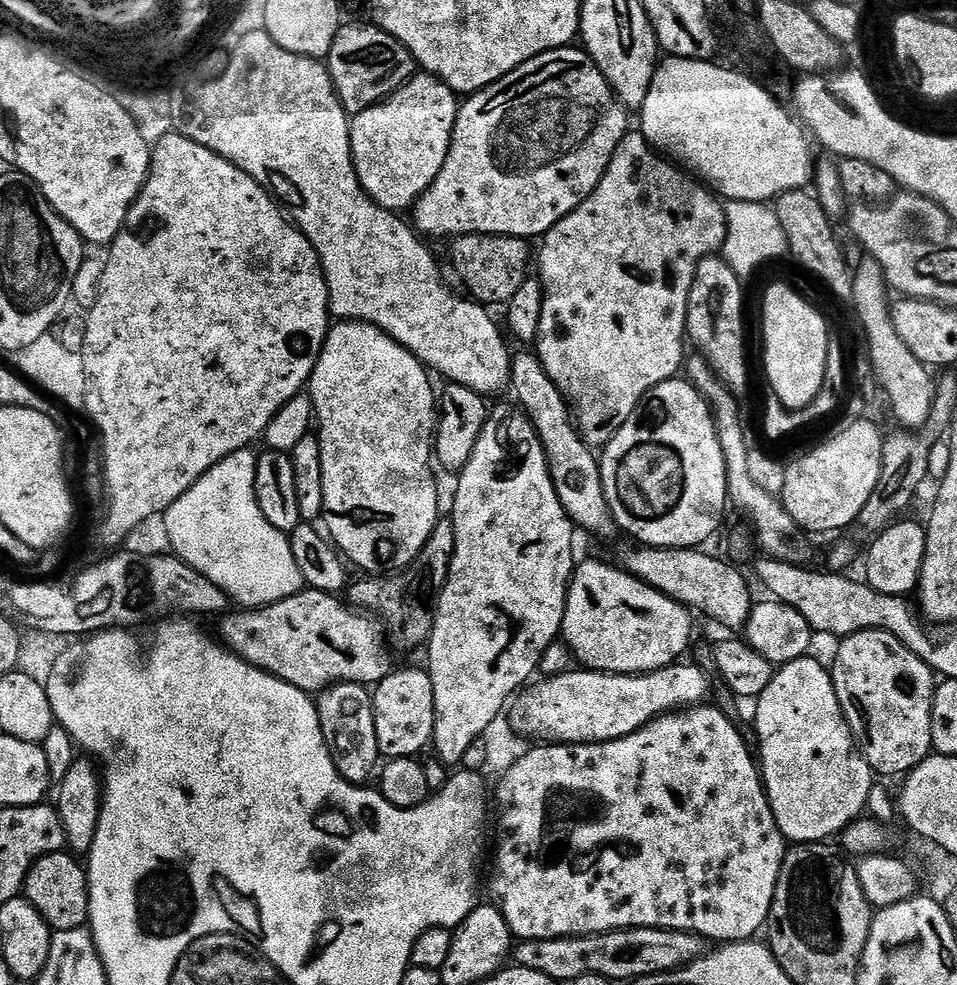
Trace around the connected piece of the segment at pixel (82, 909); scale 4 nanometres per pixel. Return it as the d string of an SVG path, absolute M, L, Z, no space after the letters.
M67 851L55 852L43 856L33 864L24 879L23 895L42 914L53 933L73 932L84 928L89 923L88 911L91 908L91 898L88 893L88 874L83 863L76 860L75 855Z

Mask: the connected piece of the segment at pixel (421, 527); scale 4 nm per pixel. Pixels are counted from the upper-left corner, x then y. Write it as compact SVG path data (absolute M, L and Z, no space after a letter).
M336 322L328 329L328 337L324 339L320 357L312 371L312 378L306 385L312 397L314 420L318 425L318 439L322 450L322 490L324 491L324 507L327 509L322 518L329 527L331 543L349 561L352 559L362 571L368 572L364 574L395 574L408 569L426 546L426 542L432 536L432 531L436 529L441 519L440 492L436 489L436 476L432 473L438 423L438 392L432 389L431 378L433 379L429 369L420 363L413 352L406 350L380 328L363 322Z

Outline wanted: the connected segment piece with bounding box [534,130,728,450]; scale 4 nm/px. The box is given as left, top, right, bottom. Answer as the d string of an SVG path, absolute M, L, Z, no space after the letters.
M629 131L622 138L618 150L610 158L610 166L602 174L598 186L566 218L557 222L550 231L544 233L540 248L540 273L538 279L544 286L542 302L542 322L536 336L535 355L539 356L546 374L560 387L560 393L568 401L574 419L580 429L580 436L593 450L602 450L622 430L626 418L642 402L642 398L654 386L673 379L684 364L684 344L688 327L688 299L694 282L696 267L708 256L717 255L726 242L726 214L724 204L701 181L669 162L649 144L644 133Z

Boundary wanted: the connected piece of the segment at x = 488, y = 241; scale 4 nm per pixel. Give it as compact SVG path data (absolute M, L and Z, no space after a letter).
M457 236L452 244L452 268L456 276L468 287L467 295L485 305L507 305L518 286L529 279L527 239L519 236Z

